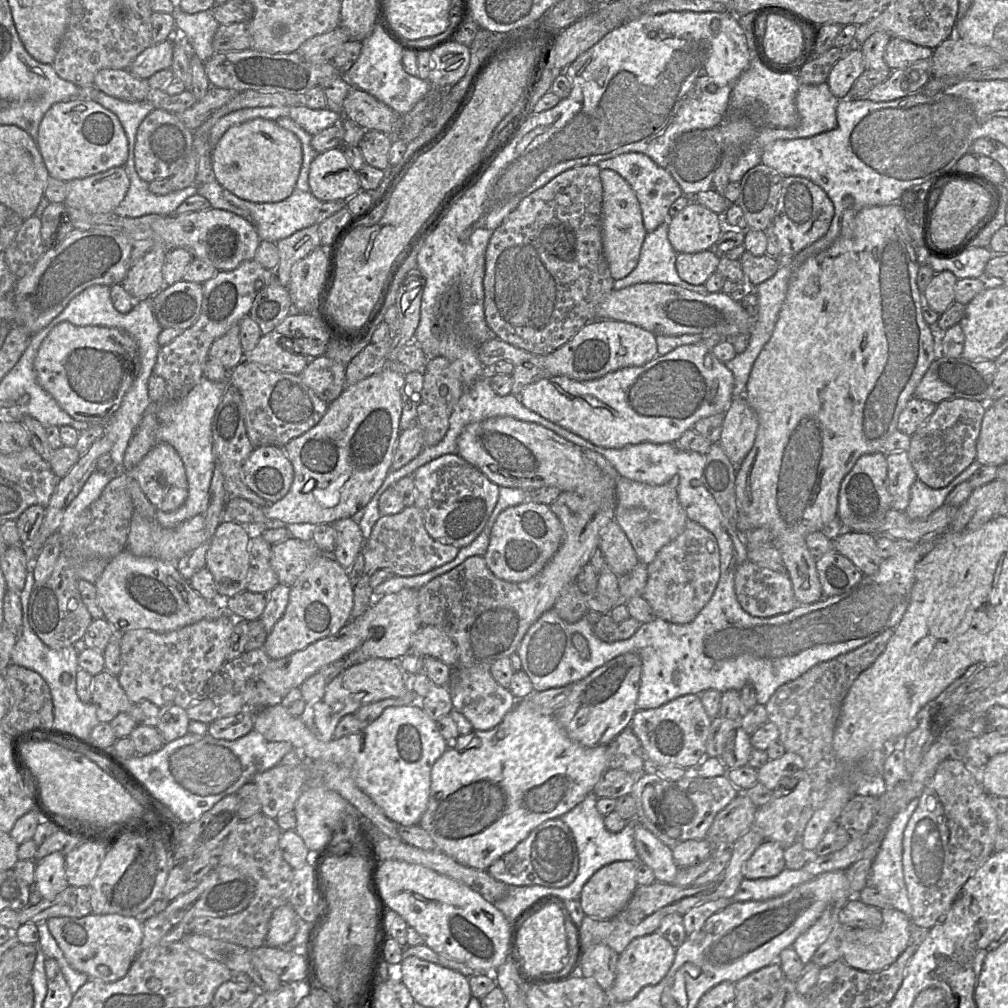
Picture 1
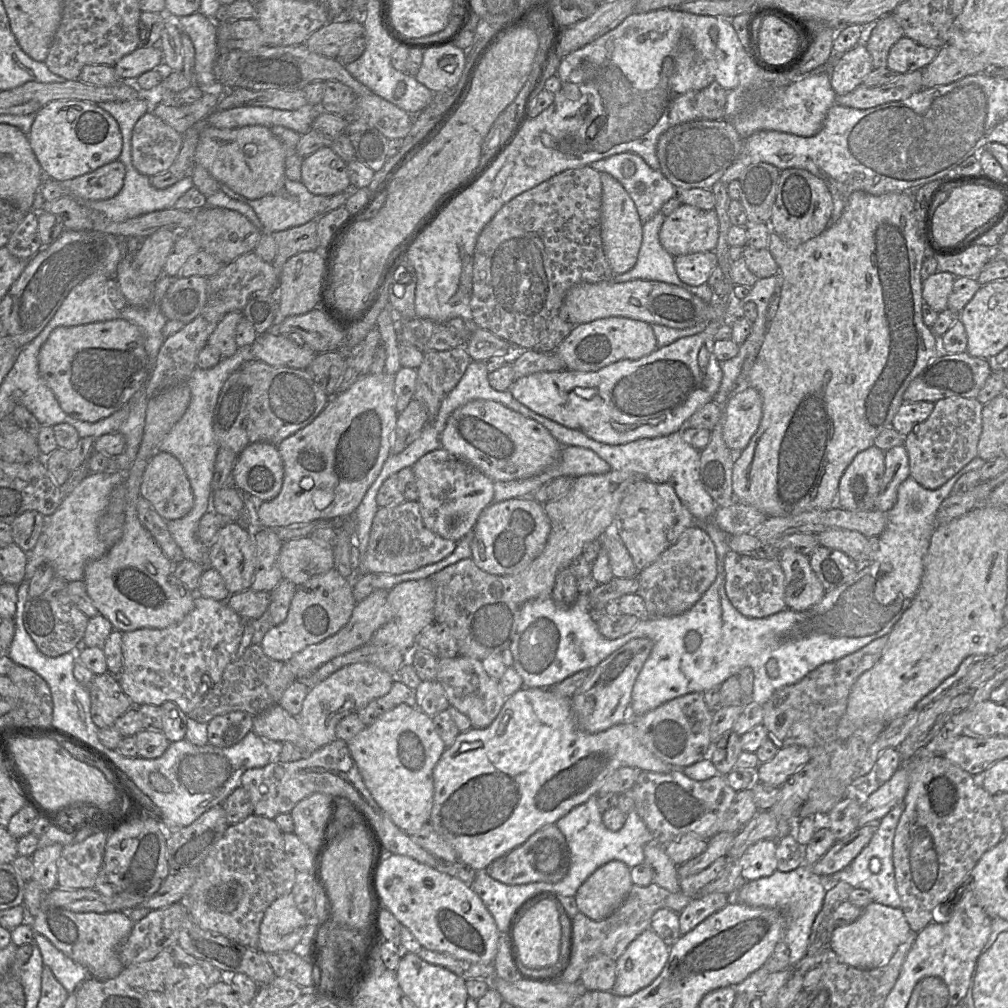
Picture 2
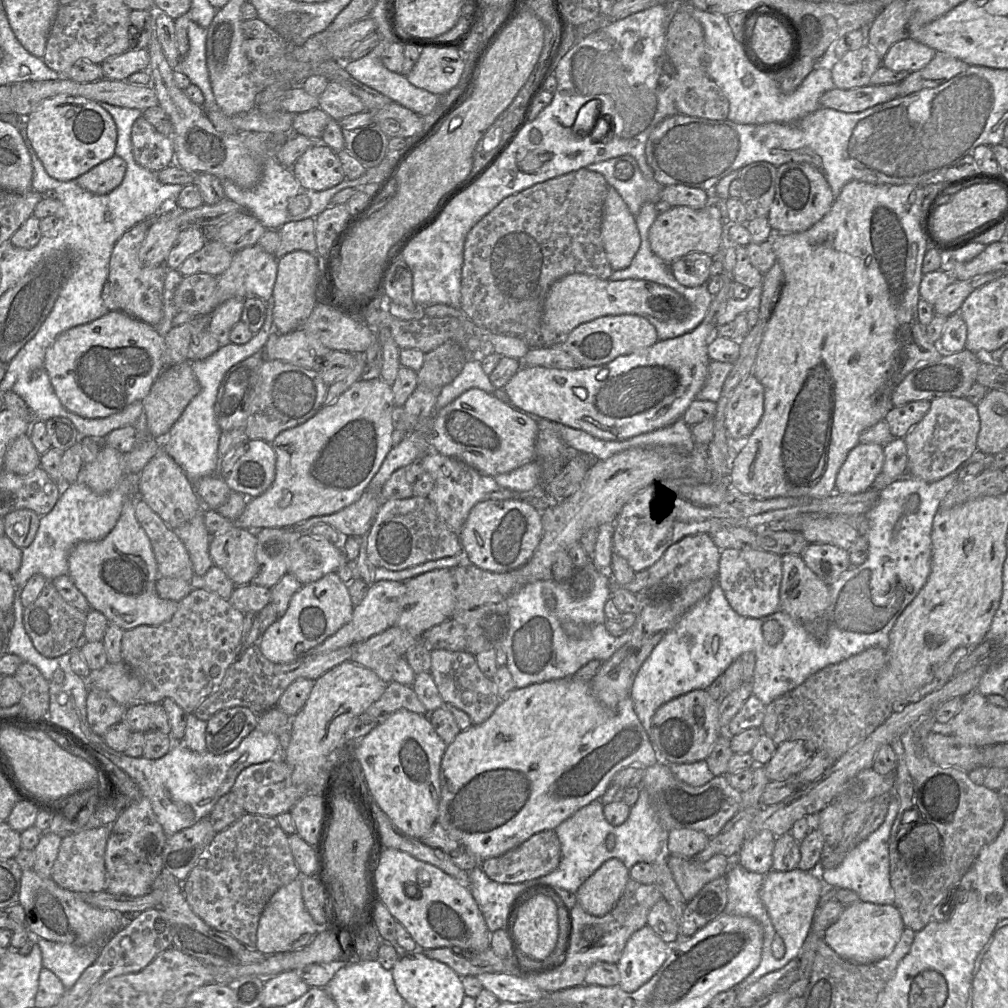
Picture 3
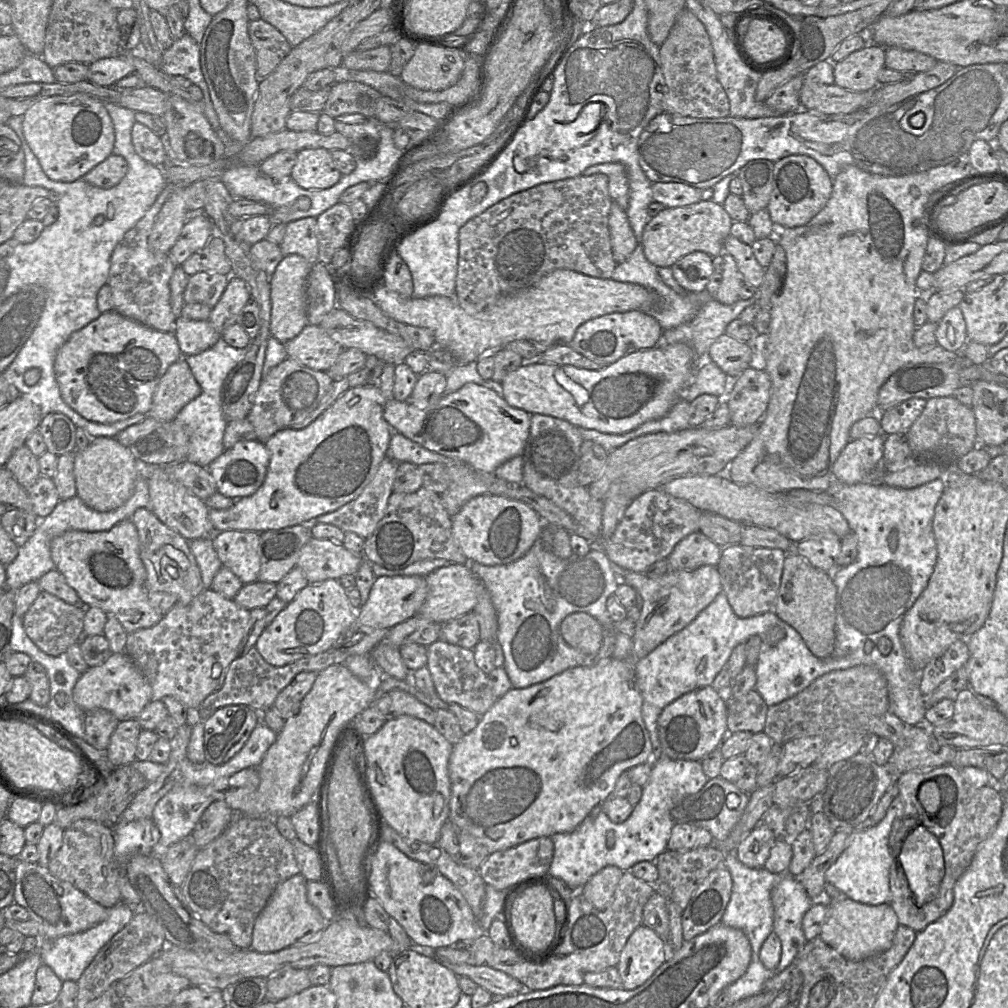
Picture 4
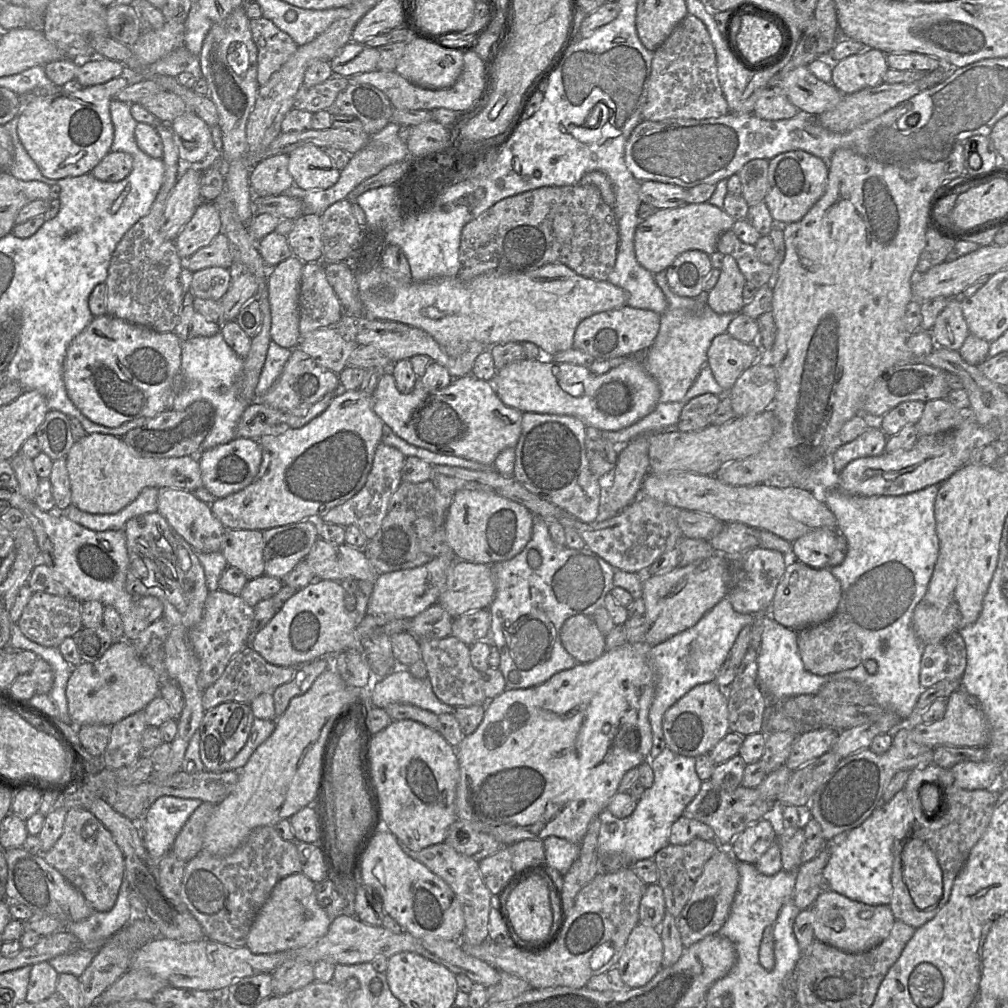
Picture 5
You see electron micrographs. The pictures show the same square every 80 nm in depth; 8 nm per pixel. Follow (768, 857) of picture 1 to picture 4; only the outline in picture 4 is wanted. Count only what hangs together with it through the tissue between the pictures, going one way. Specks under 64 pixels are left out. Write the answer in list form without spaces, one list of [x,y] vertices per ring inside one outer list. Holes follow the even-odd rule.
[[[760,823],[741,840],[734,854],[747,867],[764,868],[778,837],[767,825]]]

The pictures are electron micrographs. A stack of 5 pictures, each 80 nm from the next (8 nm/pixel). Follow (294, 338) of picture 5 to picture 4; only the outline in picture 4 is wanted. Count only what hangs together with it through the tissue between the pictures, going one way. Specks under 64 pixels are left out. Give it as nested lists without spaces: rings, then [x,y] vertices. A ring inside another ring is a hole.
[[[287,255],[270,277],[271,335],[283,344],[298,336],[308,325],[306,287],[311,266],[300,255]]]

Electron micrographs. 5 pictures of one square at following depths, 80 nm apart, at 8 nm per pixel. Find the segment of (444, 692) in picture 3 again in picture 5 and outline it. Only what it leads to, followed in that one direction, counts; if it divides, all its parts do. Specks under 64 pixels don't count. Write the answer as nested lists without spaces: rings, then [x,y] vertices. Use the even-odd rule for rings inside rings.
[[[452,635],[442,639],[419,639],[419,645],[421,659],[428,671],[427,677],[439,700],[454,707],[487,704],[489,700],[483,691],[481,672],[471,663],[468,645]]]

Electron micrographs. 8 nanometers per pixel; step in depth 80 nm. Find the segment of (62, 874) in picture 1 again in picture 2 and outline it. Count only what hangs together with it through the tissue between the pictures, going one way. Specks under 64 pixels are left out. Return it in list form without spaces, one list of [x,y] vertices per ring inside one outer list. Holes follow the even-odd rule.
[[[55,843],[38,848],[31,856],[34,867],[33,880],[37,881],[46,891],[57,887],[57,860],[63,846]]]

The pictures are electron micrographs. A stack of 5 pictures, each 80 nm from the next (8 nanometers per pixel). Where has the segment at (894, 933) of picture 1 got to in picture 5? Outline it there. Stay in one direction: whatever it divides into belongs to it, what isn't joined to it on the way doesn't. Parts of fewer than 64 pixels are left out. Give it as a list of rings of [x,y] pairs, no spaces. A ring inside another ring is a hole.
[[[823,890],[812,907],[816,940],[848,953],[862,953],[881,944],[890,934],[895,917],[890,905],[872,906]]]

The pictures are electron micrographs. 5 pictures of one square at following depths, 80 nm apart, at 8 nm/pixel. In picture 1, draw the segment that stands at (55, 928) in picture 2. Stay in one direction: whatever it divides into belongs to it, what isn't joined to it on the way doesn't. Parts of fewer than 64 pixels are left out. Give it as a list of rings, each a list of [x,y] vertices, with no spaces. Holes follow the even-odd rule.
[[[90,913],[80,918],[52,917],[46,923],[70,966],[90,979],[103,982],[122,979],[140,952],[143,921],[137,917]]]

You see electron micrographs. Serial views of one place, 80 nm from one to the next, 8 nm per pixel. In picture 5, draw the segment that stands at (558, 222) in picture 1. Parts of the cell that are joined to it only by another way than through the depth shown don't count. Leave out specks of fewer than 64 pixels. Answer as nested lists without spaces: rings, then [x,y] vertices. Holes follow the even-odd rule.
[[[579,183],[575,185],[567,185],[567,186],[544,186],[544,187],[540,187],[537,189],[533,189],[530,191],[526,191],[505,198],[497,202],[492,207],[484,211],[475,219],[468,222],[463,227],[461,232],[460,249],[459,249],[460,269],[458,271],[457,277],[461,281],[467,282],[488,272],[525,272],[525,271],[542,267],[549,263],[558,262],[568,266],[570,269],[572,269],[573,271],[575,271],[577,274],[581,276],[593,280],[605,281],[607,280],[609,274],[611,273],[611,271],[615,266],[617,251],[618,251],[618,226],[617,226],[616,217],[612,208],[603,200],[601,193],[596,186],[581,185]],[[559,213],[568,215],[574,224],[574,235],[570,243],[567,244],[560,243],[553,234],[553,228],[552,228],[553,218],[556,214]]]

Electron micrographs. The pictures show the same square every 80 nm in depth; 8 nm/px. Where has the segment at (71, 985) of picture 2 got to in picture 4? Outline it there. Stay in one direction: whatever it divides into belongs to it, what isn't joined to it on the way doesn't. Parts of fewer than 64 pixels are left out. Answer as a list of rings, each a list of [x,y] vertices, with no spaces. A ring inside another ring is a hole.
[[[121,900],[109,909],[108,917],[104,921],[88,930],[60,936],[56,939],[41,938],[38,943],[38,951],[42,963],[49,966],[62,981],[71,980],[77,982],[99,950],[129,923],[133,915],[133,909]]]

